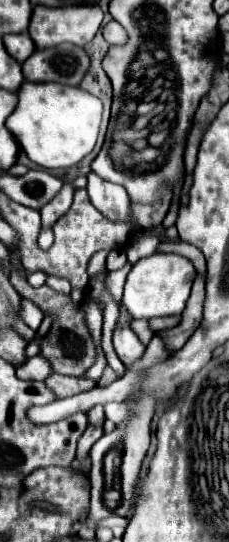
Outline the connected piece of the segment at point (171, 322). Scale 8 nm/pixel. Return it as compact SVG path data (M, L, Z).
M171 315L171 317L161 317L161 319L151 319L149 325L153 331L163 331L169 327L175 327L181 321L181 315Z

